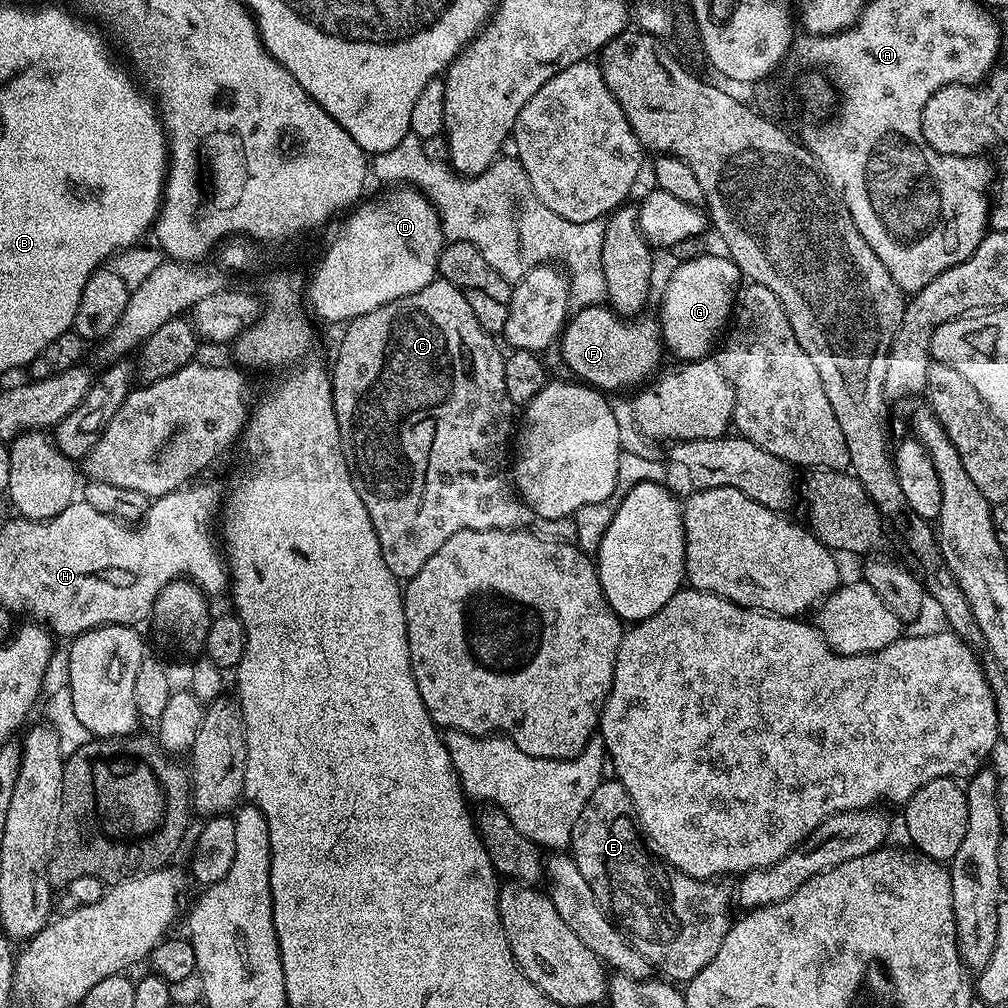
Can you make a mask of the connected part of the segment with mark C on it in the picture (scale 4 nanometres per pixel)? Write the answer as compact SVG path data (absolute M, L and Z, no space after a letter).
M439 278L430 282L430 286L422 286L422 290L417 290L414 294L406 294L406 298L398 298L394 302L386 302L386 306L378 306L378 310L370 310L370 314L362 314L358 318L347 321L346 327L343 329L344 337L340 340L340 345L336 348L336 361L330 364L330 379L332 381L332 401L334 402L334 414L337 418L338 430L340 431L340 449L346 460L346 466L350 470L350 478L354 482L354 490L358 490L358 498L362 498L362 506L366 506L366 510L370 514L370 522L374 522L374 530L378 534L378 542L382 546L382 558L386 562L386 566L390 566L390 574L394 574L397 580L407 582L411 580L414 574L418 574L418 570L422 570L422 566L426 566L426 558L430 558L434 554L434 550L438 550L438 546L442 546L442 542L446 542L446 538L450 538L454 534L458 534L458 530L520 530L525 527L530 512L522 503L513 481L510 479L510 448L504 443L509 443L510 437L514 432L514 420L512 424L512 411L514 405L512 399L506 394L506 382L504 381L504 357L503 351L496 349L493 337L486 329L480 325L478 318L474 318L474 310L470 310L470 302L466 302L466 298L462 298L462 294L450 282Z

